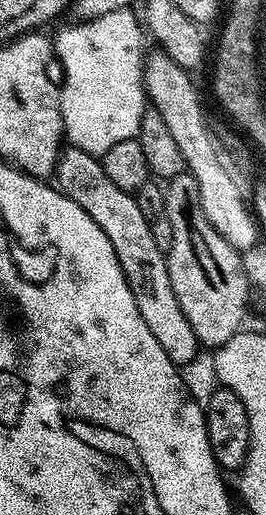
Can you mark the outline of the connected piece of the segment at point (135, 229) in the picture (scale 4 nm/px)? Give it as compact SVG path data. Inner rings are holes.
M70 145L60 150L53 179L59 190L81 205L81 209L85 209L85 213L89 213L89 217L101 225L101 233L109 237L109 245L113 245L113 253L117 253L117 261L133 293L133 301L137 301L137 310L145 325L149 325L153 337L157 337L161 349L165 349L165 357L169 357L169 361L173 361L180 369L191 365L201 353L201 344L197 333L193 333L193 325L189 325L189 317L181 313L177 293L173 293L167 256L157 249L153 241L152 220L147 219L141 209L137 209L134 194L117 189L117 185L105 177L103 164L96 156Z

